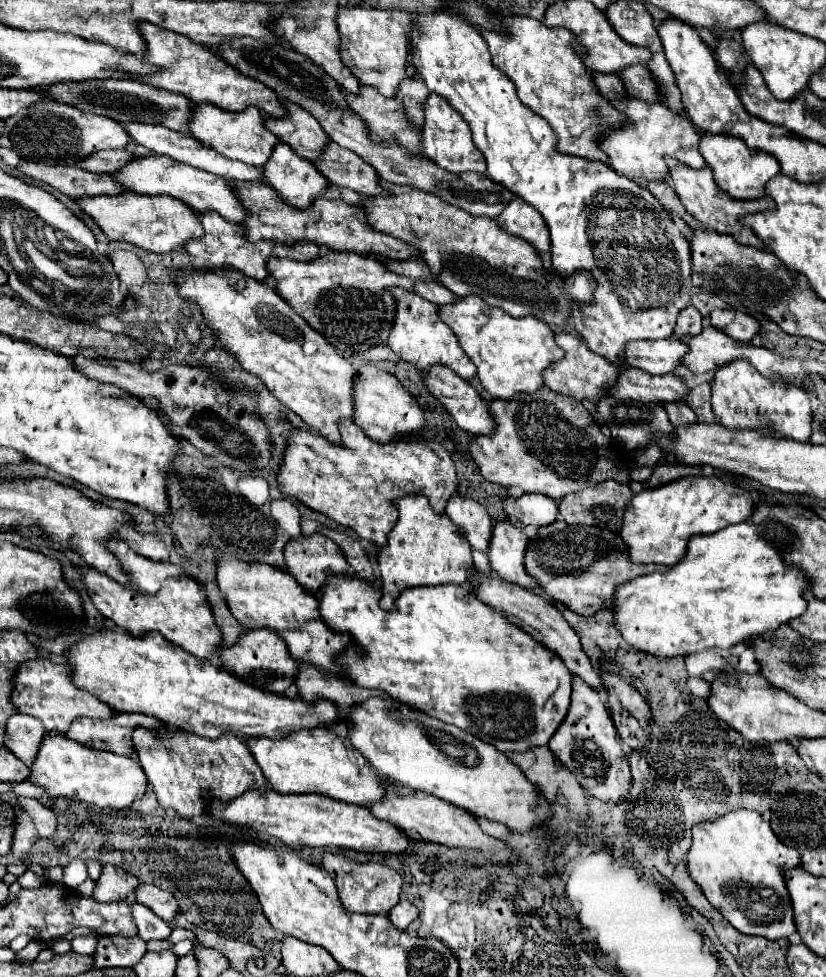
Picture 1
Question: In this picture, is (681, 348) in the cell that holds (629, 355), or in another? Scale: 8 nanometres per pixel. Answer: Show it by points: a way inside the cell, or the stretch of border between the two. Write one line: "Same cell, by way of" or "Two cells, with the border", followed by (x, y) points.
Same cell, by way of (647, 353)

